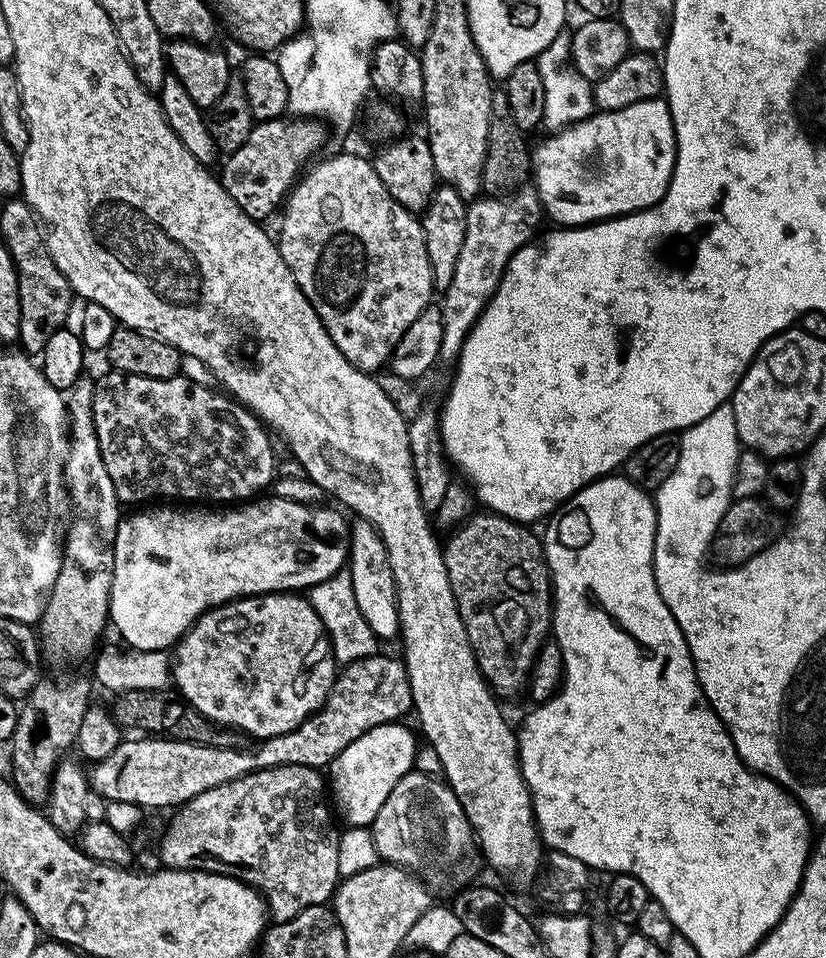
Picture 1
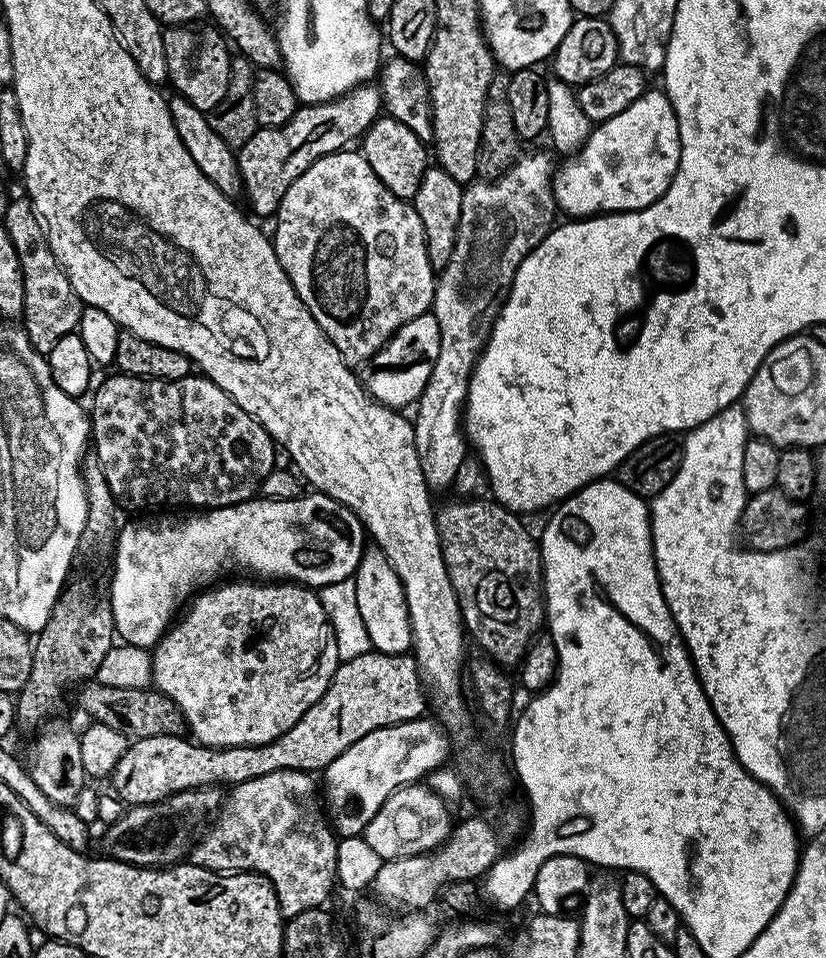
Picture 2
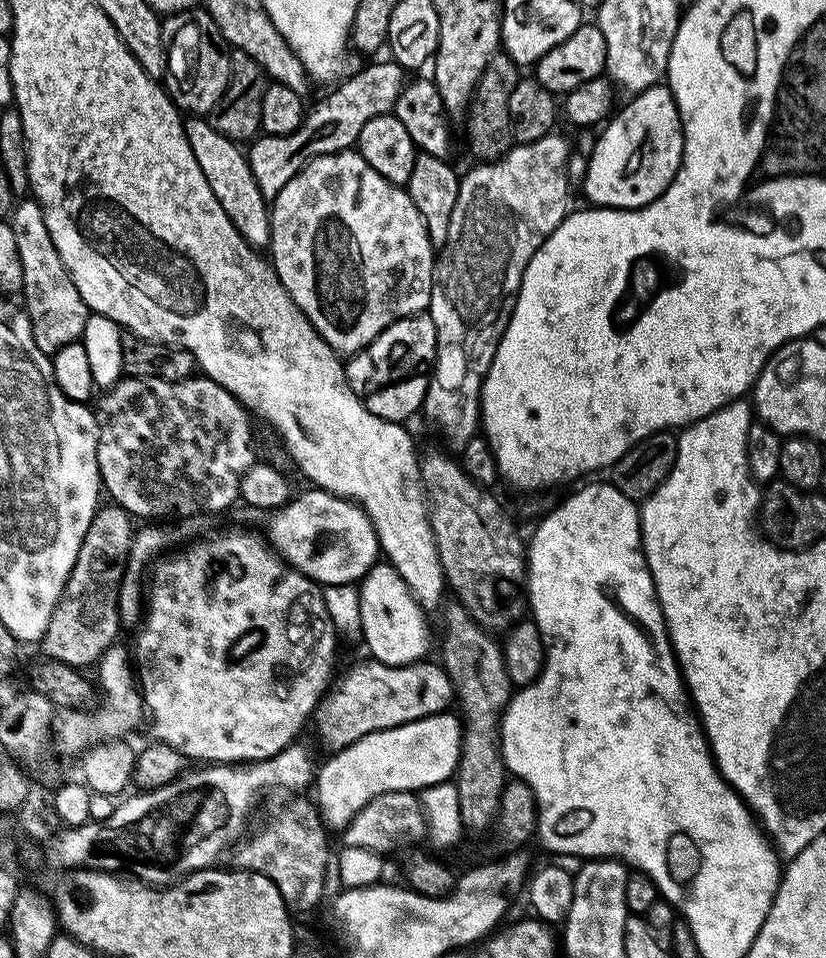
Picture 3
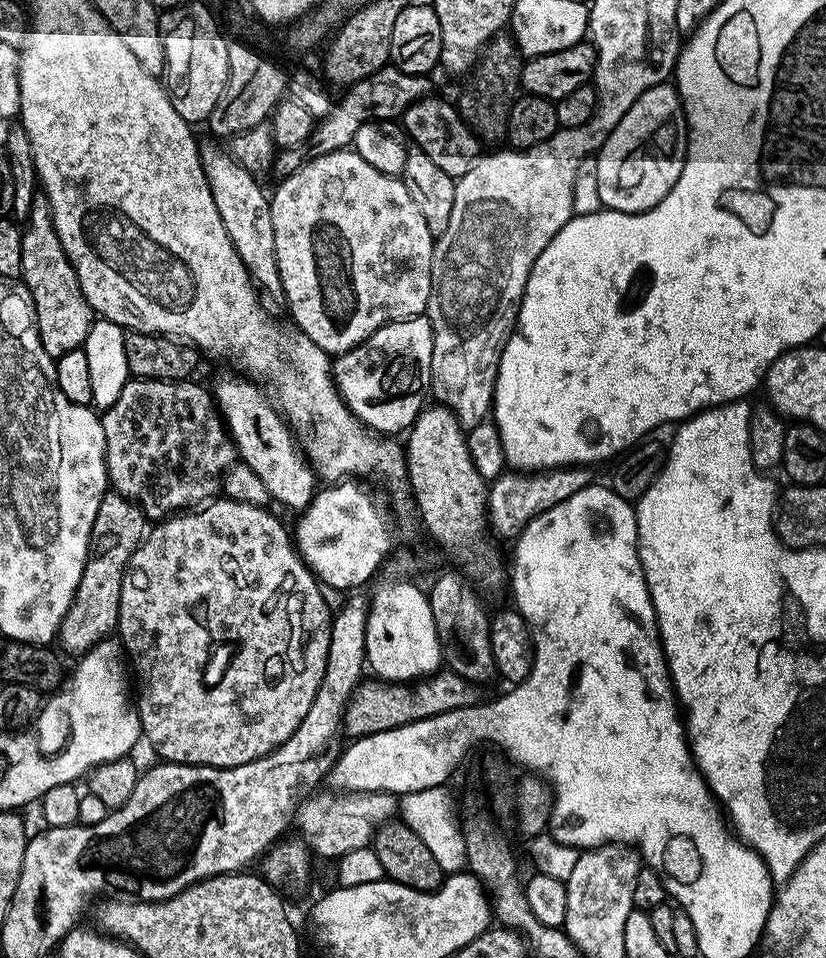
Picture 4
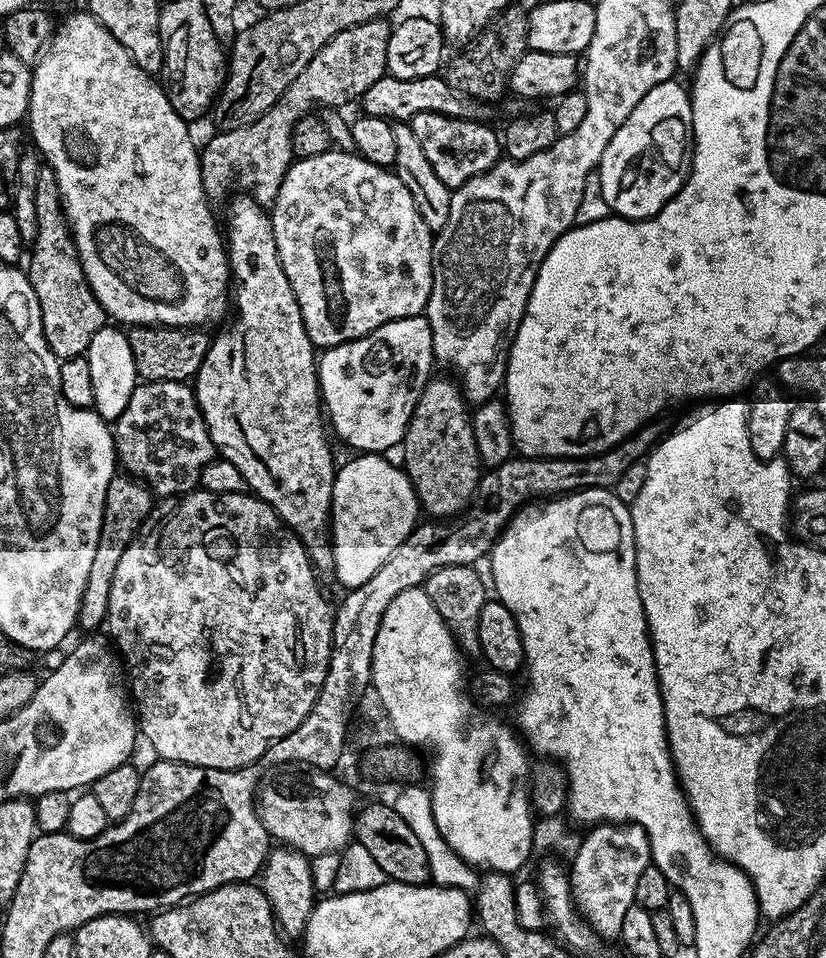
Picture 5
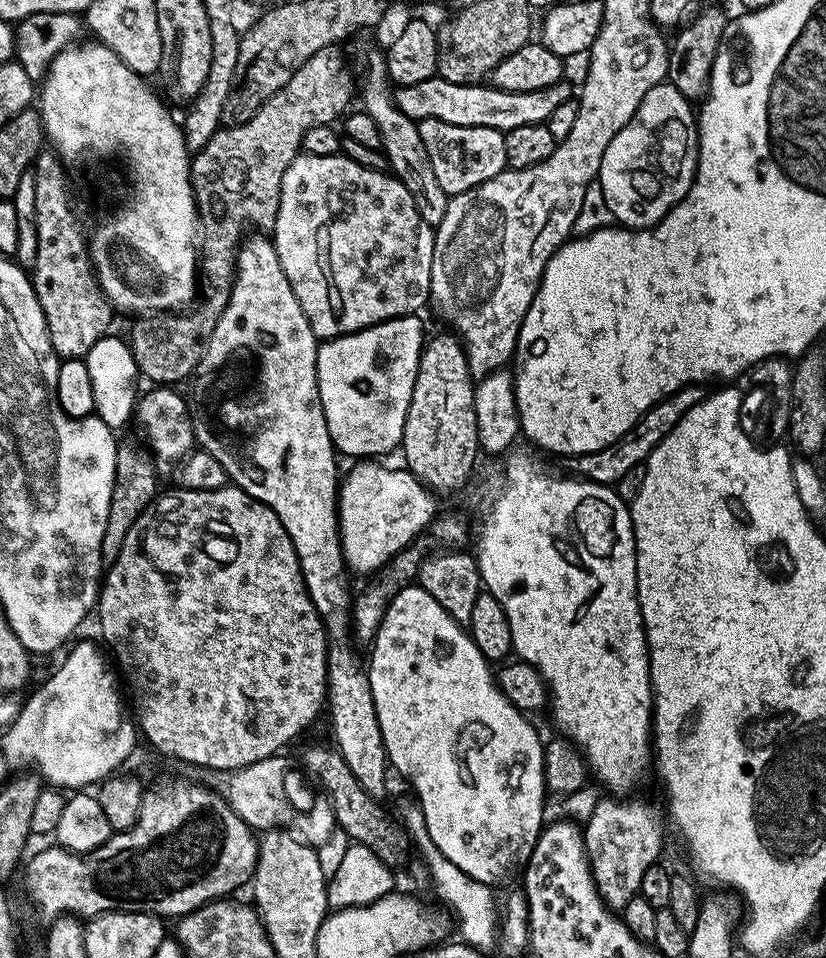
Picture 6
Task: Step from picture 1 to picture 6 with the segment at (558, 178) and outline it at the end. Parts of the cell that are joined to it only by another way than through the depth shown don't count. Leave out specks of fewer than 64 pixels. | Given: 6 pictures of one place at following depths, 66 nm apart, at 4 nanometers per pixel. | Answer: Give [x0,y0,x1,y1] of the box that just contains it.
[598,84,698,228]

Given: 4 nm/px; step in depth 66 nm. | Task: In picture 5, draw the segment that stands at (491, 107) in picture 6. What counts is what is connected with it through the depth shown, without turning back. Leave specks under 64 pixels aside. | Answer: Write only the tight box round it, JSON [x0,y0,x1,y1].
[362,74,489,122]

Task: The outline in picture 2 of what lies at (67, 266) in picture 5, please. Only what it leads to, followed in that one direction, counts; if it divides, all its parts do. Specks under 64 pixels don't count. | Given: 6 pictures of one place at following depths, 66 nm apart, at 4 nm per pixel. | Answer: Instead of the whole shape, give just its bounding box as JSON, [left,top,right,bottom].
[2,199,82,354]

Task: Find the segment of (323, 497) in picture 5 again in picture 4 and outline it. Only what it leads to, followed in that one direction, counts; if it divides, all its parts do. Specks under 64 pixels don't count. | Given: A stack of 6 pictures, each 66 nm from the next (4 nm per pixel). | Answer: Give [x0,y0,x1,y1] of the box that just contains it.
[200,143,318,510]

